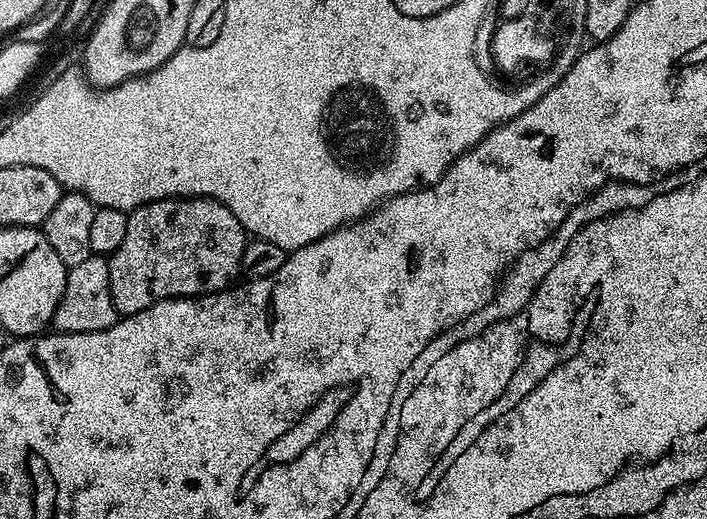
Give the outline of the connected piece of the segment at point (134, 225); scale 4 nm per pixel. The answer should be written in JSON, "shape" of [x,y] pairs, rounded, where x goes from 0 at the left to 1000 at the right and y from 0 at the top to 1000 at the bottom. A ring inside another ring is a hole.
{"shape":[[[252,378],[219,385],[190,401],[181,410],[178,461],[173,474],[151,495],[156,513],[156,574],[161,574],[161,597],[171,609],[188,609],[231,578],[253,570],[296,570],[298,563],[315,563],[330,553],[339,532],[342,482],[348,468],[345,437],[307,385],[290,378]]]}

